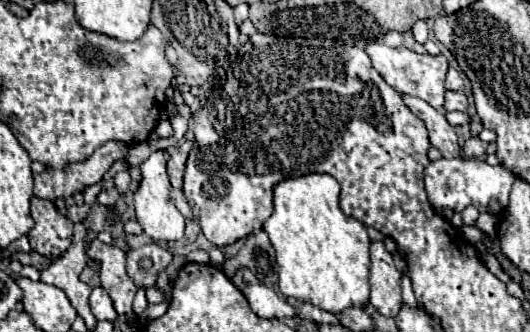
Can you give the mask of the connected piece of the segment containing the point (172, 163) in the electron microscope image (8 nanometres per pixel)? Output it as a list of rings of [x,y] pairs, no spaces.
[[[185,141],[181,147],[177,147],[177,151],[167,161],[167,173],[171,177],[171,185],[173,187],[181,187],[181,183],[183,183],[185,161],[187,161],[187,155],[189,155],[191,147],[193,147],[193,143],[191,141]]]

